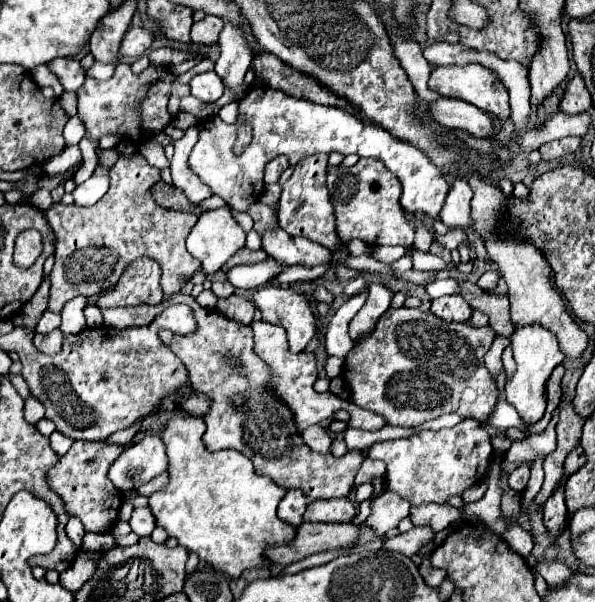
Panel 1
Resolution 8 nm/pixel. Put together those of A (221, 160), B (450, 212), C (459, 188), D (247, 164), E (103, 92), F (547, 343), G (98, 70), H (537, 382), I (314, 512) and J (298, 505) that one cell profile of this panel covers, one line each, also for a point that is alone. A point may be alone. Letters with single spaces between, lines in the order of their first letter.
A D
B C
E
F H
G
I
J

